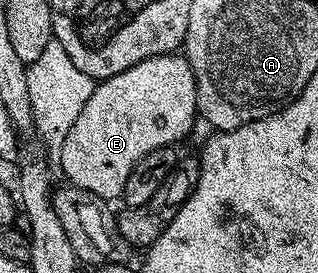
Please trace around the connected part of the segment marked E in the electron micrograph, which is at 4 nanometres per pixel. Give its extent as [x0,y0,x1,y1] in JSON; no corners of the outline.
[58,54,197,202]

